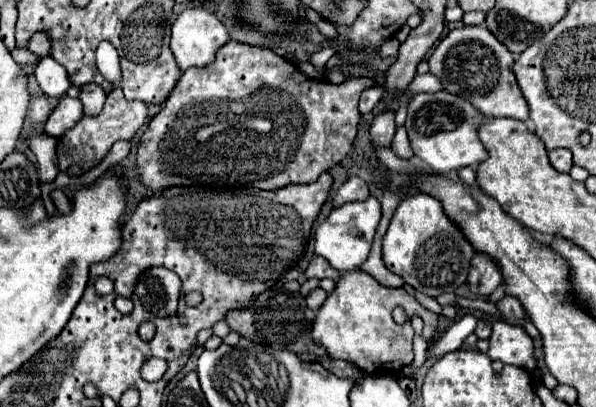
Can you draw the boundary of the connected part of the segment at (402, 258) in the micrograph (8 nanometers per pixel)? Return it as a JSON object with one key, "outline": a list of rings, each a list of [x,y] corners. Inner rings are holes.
{"outline":[[[426,193],[408,195],[400,201],[382,241],[384,265],[392,273],[400,275],[416,291],[432,299],[442,293],[452,293],[462,283],[466,283],[472,253],[474,249],[464,239],[462,231],[458,231],[446,213],[442,213],[440,201]]]}

